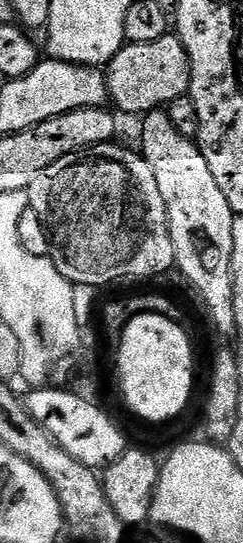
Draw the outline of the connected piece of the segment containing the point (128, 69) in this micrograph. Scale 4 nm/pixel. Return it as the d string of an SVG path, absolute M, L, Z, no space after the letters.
M166 34L155 42L126 43L125 47L119 50L119 54L115 54L115 58L109 61L105 72L105 81L109 87L112 107L118 113L126 112L129 116L144 117L146 113L164 109L171 102L175 102L175 98L188 93L191 82L191 66L187 58L187 50L176 34Z

